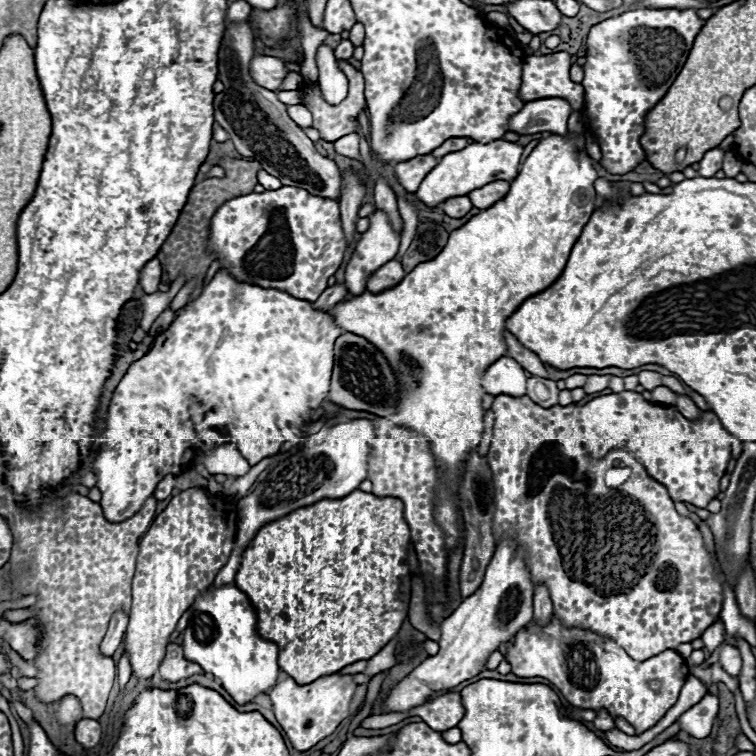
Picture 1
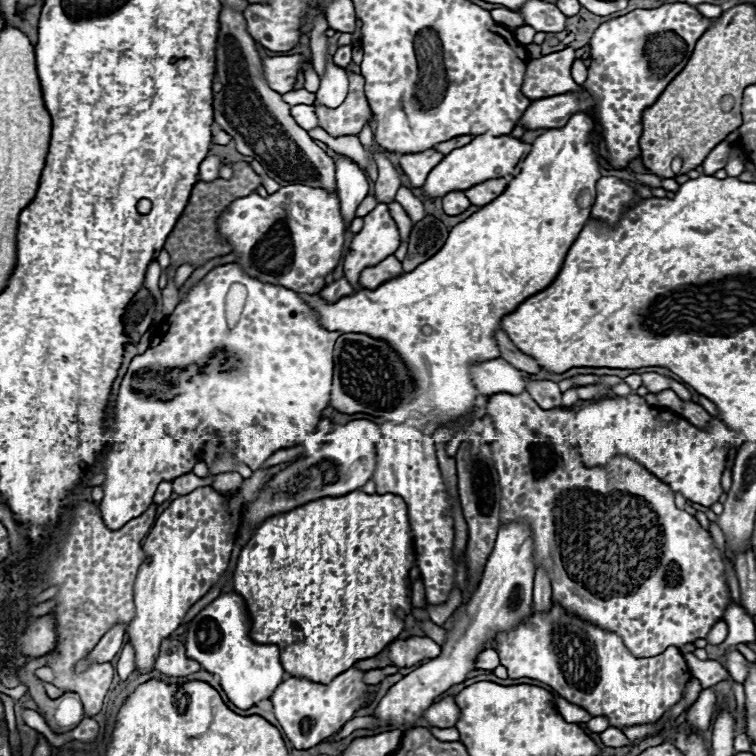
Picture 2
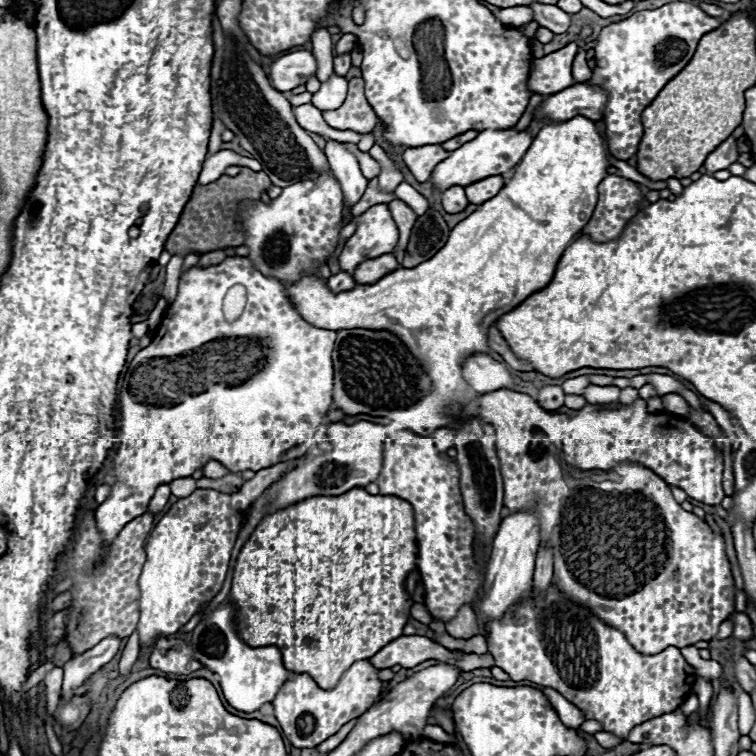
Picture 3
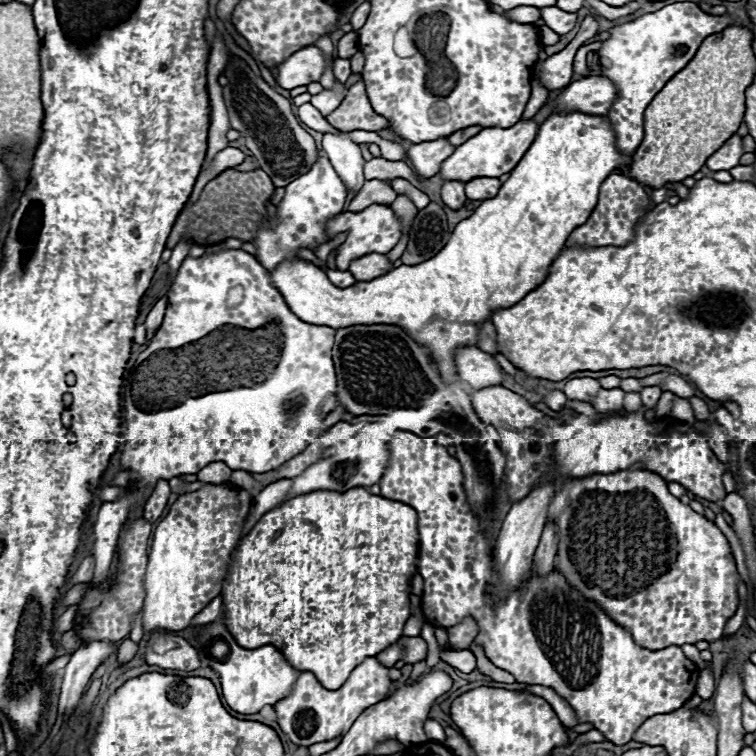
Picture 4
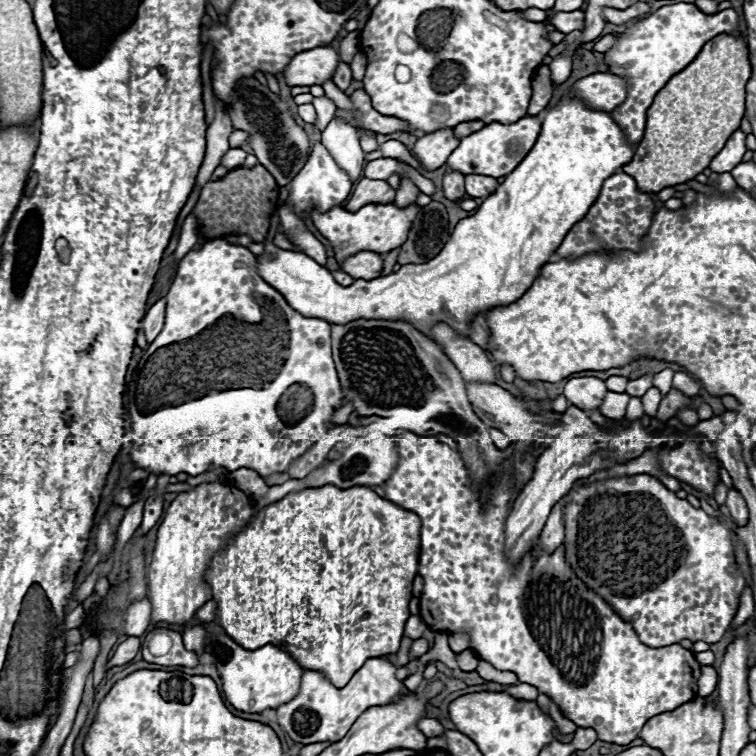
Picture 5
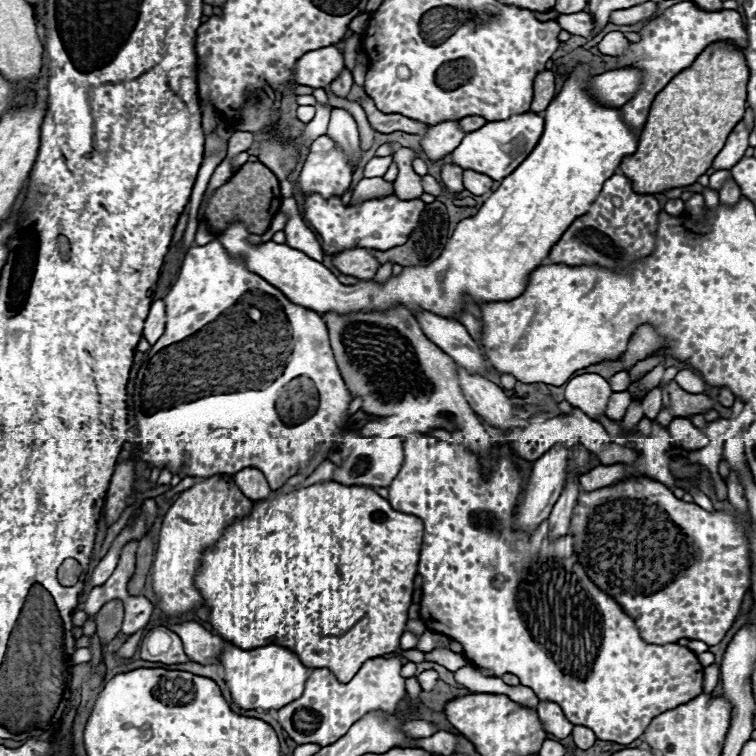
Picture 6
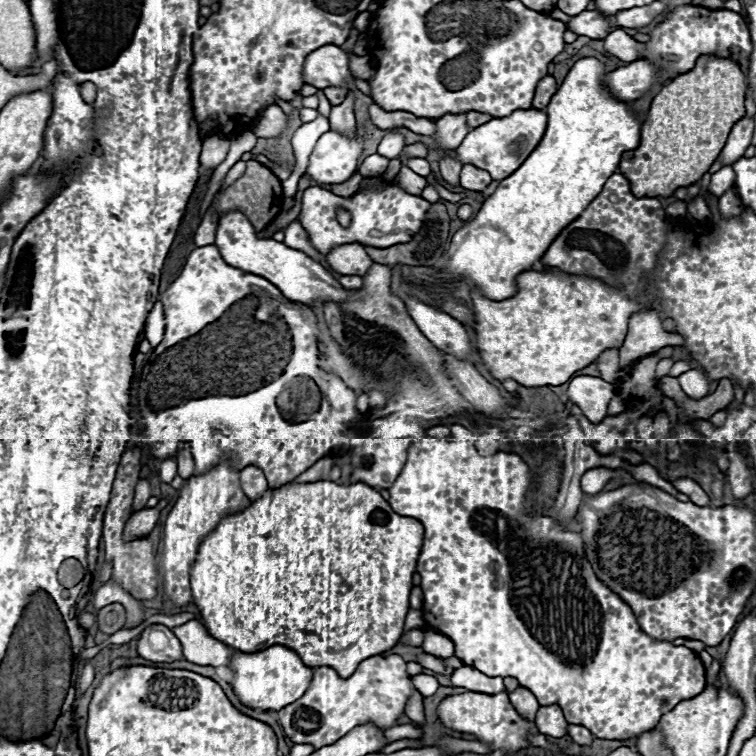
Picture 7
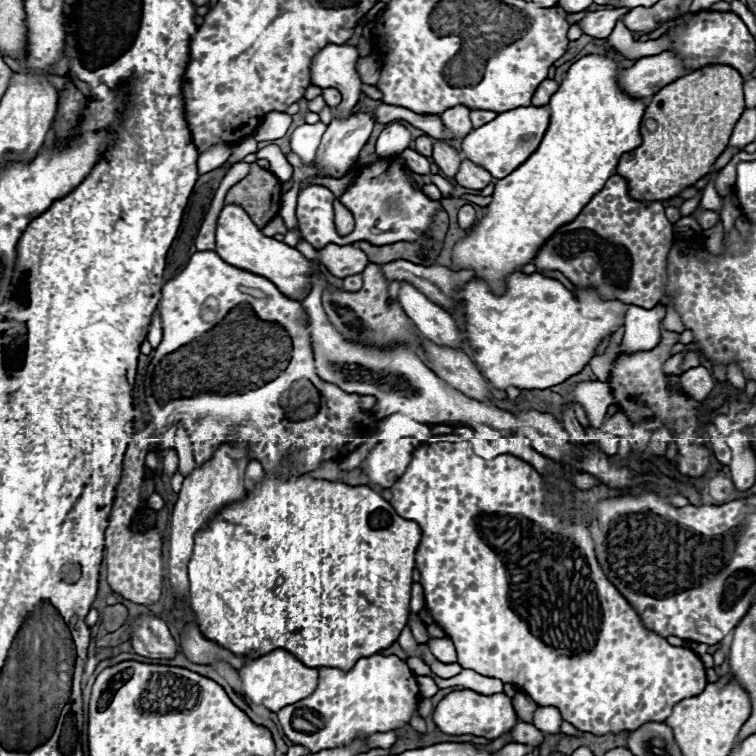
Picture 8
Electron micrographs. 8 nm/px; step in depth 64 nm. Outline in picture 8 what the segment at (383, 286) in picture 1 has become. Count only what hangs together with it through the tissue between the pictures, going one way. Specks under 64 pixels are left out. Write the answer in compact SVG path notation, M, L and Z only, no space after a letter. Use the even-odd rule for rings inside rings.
M328 244L320 250L320 258L322 264L338 278L344 278L344 274L362 274L368 264L368 256L354 244Z

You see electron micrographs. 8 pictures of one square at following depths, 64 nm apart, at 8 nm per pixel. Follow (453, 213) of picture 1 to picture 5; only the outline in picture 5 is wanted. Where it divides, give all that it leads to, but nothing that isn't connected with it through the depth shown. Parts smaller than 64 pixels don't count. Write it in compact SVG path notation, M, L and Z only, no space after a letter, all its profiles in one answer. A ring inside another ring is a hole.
M446 172L444 176L444 196L450 202L458 202L464 198L464 176L458 172Z

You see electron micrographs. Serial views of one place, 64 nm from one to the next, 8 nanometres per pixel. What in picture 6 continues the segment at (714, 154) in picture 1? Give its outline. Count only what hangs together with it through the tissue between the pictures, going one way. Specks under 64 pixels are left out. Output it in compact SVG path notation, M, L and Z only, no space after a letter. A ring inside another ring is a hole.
M740 122L728 136L726 146L714 158L712 168L714 170L730 170L732 166L736 166L736 162L740 162L740 158L744 156L746 148L748 148L748 136L750 136L750 132L746 130L744 122Z

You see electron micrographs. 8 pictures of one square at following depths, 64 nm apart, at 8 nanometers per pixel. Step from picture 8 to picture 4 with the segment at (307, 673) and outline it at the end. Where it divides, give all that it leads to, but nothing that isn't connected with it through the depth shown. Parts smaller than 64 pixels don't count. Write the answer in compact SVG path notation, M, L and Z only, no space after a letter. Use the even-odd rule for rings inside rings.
M224 616L198 628L196 648L200 652L200 660L204 660L212 670L218 672L220 684L222 684L222 694L224 694L228 706L240 714L260 712L268 704L274 706L280 698L290 694L290 690L300 674L296 668L292 668L284 660L280 650L272 645L254 650L242 648L234 640L230 630L226 628Z

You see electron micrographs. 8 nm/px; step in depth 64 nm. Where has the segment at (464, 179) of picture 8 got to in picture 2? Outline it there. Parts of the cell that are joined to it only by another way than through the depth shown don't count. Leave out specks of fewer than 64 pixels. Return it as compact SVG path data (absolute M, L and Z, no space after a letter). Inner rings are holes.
M494 178L494 180L488 180L488 182L482 182L478 186L472 186L466 196L468 200L474 204L474 206L486 206L490 204L496 196L500 196L504 190L506 190L508 182L504 178Z

